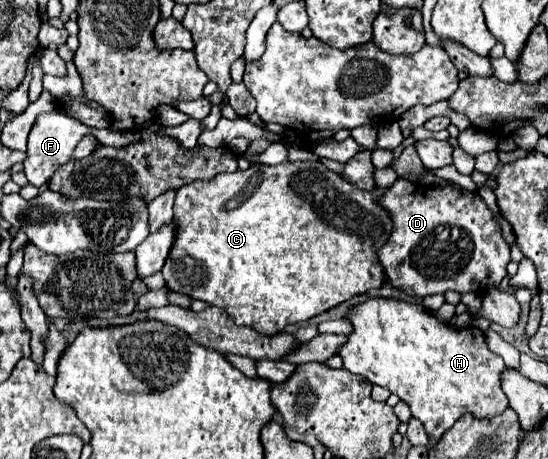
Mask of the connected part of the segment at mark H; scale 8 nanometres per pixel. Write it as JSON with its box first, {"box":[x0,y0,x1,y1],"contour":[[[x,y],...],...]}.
{"box":[338,297,508,441],"contour":[[[368,297],[364,303],[350,307],[346,319],[352,323],[352,333],[338,349],[344,369],[362,375],[372,385],[380,385],[390,389],[390,393],[396,393],[404,403],[410,405],[412,415],[424,423],[424,429],[432,441],[438,441],[464,413],[474,413],[476,417],[494,417],[508,407],[508,399],[500,383],[500,375],[504,373],[506,365],[500,355],[488,349],[482,329],[454,329],[448,323],[438,321],[422,303],[406,303],[388,297]]]}

